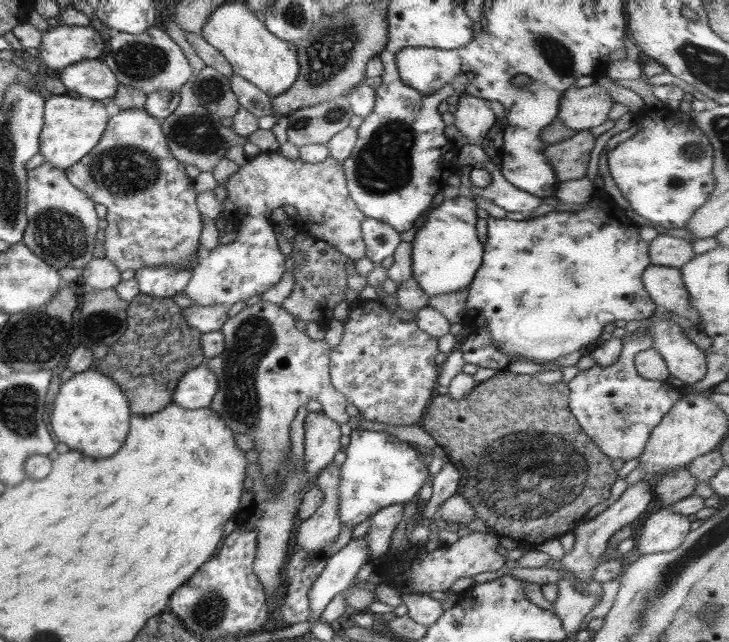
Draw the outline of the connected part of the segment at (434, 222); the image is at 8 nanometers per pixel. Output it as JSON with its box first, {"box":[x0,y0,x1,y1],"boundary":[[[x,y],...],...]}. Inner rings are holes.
{"box":[411,192,485,300],"boundary":[[[455,192],[452,197],[445,197],[442,203],[436,208],[430,209],[423,226],[417,230],[411,245],[412,249],[412,270],[413,279],[428,294],[429,300],[434,296],[450,292],[460,292],[469,288],[474,276],[482,266],[485,246],[478,239],[476,222],[478,222],[478,206],[466,192]]]}

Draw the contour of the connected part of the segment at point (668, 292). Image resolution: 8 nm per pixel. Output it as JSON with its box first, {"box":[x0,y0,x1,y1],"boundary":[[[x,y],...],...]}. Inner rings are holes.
{"box":[642,265,700,326],"boundary":[[[650,265],[642,274],[642,283],[656,306],[669,313],[685,316],[700,326],[699,316],[690,307],[690,295],[684,287],[679,269]]]}

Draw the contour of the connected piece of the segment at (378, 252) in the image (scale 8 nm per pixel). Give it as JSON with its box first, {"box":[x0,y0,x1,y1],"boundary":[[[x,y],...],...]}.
{"box":[361,217,402,263],"boundary":[[[366,217],[361,224],[361,235],[366,245],[366,256],[374,263],[381,263],[387,256],[393,256],[402,242],[400,233],[387,222]]]}

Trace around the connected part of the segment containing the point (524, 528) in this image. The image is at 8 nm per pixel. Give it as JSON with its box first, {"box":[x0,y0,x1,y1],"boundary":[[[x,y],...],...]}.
{"box":[420,368,617,547],"boundary":[[[504,368],[493,377],[477,384],[474,390],[471,390],[471,393],[463,399],[456,400],[448,394],[435,394],[432,402],[426,406],[420,426],[436,440],[438,446],[446,450],[449,462],[459,470],[460,478],[457,494],[463,496],[470,503],[470,506],[476,511],[477,518],[484,520],[494,533],[534,547],[546,542],[546,540],[558,539],[562,535],[572,532],[593,506],[606,501],[610,497],[612,485],[617,480],[617,471],[612,468],[611,458],[608,458],[587,437],[579,422],[572,415],[569,408],[569,394],[568,385],[563,381],[553,384],[540,383],[533,375],[516,374]]]}

